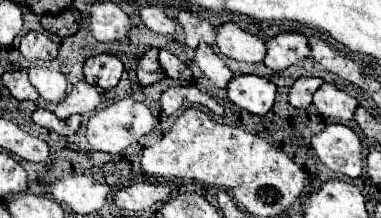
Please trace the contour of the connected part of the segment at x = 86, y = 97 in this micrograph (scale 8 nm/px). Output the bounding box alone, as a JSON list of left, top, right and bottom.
[54,81,102,119]

